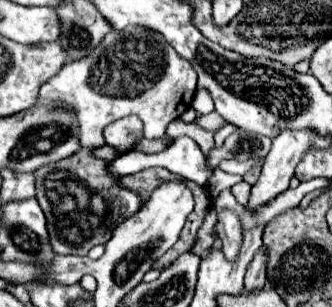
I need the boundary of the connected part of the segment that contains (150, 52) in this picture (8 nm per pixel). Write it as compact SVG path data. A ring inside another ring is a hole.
M129 25L123 31L109 31L87 57L67 61L63 69L41 87L39 103L71 103L79 121L81 145L101 147L103 129L111 121L127 115L141 117L147 139L163 137L167 125L191 107L195 87L195 69L187 59L177 55L161 33Z

